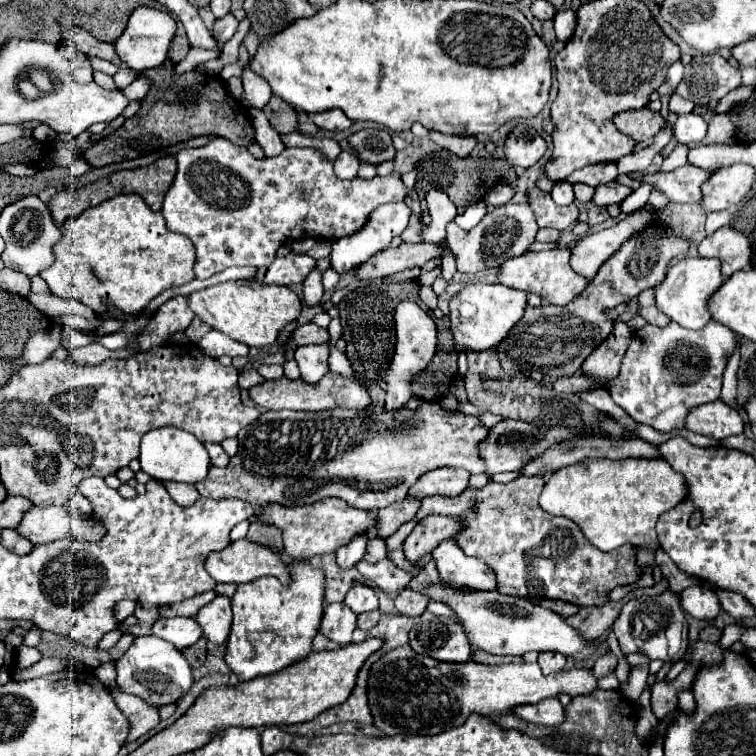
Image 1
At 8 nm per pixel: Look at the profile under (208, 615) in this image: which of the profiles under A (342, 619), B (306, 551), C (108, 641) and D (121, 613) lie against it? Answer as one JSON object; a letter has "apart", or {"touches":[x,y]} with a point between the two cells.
{"A":"apart","B":"apart","C":"apart","D":"apart"}

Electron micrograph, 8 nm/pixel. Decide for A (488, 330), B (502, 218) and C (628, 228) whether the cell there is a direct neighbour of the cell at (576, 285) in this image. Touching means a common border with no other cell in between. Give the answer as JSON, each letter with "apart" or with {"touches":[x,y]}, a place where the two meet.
{"A":{"touches":[513,288]},"B":{"touches":[514,256]},"C":{"touches":[573,268]}}

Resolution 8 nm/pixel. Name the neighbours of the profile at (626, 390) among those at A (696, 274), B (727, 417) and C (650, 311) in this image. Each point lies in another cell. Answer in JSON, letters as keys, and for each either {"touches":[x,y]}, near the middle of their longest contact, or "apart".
{"A":{"touches":[691,328]},"B":{"touches":[696,406]},"C":{"touches":[658,326]}}

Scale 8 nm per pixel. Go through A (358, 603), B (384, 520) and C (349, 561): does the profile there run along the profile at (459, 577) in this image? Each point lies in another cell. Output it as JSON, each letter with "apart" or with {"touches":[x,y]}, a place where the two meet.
{"A":"apart","B":"apart","C":"apart"}

